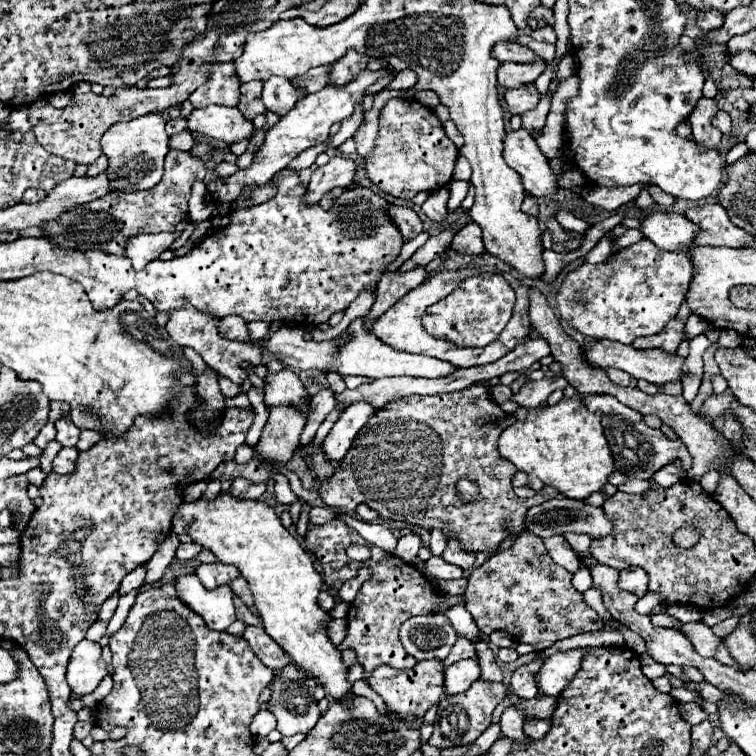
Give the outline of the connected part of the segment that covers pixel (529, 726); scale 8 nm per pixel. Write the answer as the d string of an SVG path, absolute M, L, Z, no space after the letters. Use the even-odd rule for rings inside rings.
M542 719L542 721L526 721L524 723L524 735L530 737L530 739L540 739L548 733L548 727L550 727L550 721L548 719Z

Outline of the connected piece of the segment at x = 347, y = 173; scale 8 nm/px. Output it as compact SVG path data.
M332 157L326 165L318 167L312 173L312 179L308 183L304 203L316 205L324 193L328 193L334 187L350 187L354 181L356 163L352 159L336 159Z

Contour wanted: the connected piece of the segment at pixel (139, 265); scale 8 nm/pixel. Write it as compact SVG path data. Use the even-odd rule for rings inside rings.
M172 229L168 233L156 233L156 235L136 235L126 245L126 257L132 261L134 269L144 269L150 261L158 259L170 245L180 237L178 229Z

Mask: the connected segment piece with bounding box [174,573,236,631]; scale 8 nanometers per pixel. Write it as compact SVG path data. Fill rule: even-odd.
M182 573L176 579L178 599L190 607L196 615L204 619L204 623L214 631L226 631L230 623L236 621L232 589L228 585L220 585L216 589L206 589L196 573Z

